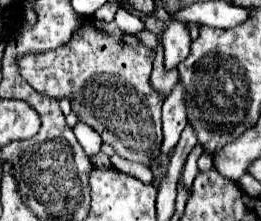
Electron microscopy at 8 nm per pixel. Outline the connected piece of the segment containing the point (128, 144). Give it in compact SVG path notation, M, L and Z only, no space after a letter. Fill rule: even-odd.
M88 18L88 22L82 20L74 30L72 42L44 54L28 54L18 60L18 66L34 90L56 100L70 98L78 120L94 128L102 136L102 142L112 144L118 156L154 168L158 166L156 160L162 146L160 108L164 96L150 84L154 50L146 48L138 36L134 42L130 40L132 36L120 32L114 22L106 24L98 18ZM108 120L120 120L124 138L108 138Z

